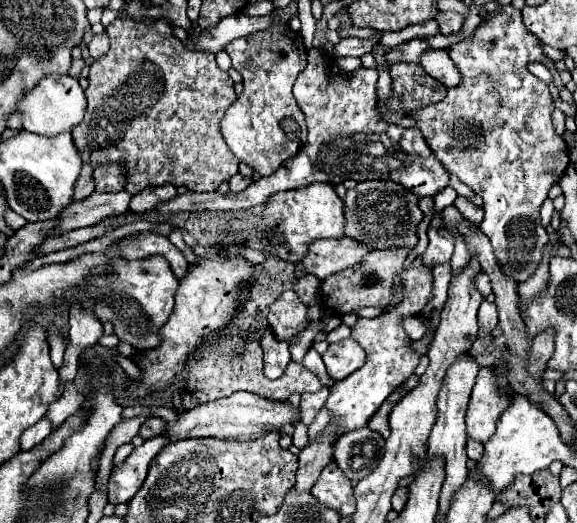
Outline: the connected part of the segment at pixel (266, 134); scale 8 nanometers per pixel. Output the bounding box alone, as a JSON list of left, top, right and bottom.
[222,24,306,176]

